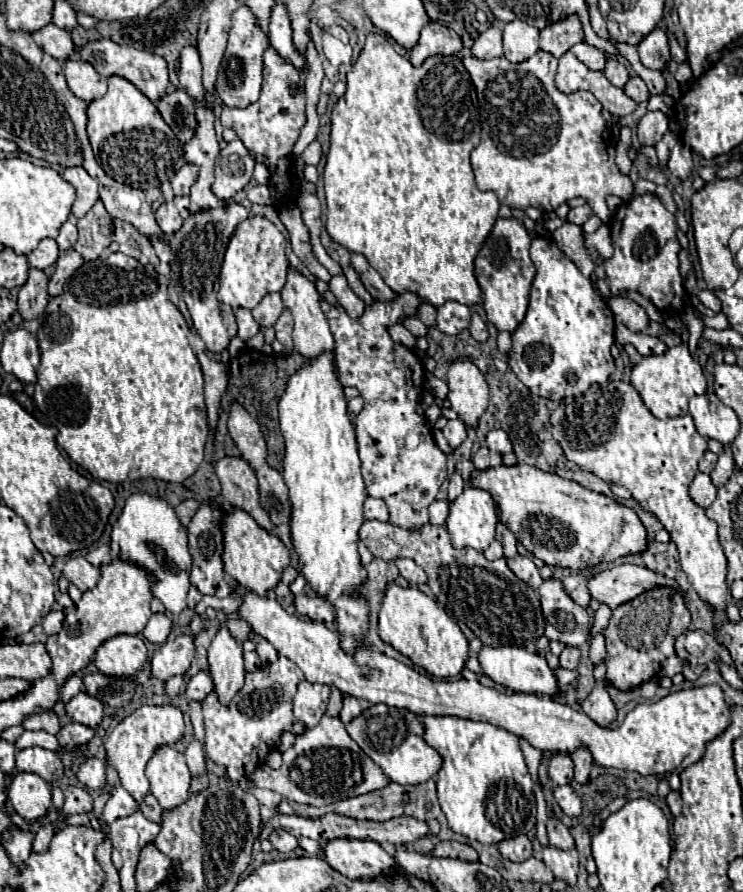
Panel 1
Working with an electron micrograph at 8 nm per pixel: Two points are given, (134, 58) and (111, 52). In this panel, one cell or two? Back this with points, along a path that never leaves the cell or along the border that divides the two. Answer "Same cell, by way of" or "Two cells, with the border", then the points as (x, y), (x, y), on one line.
Same cell, by way of (120, 59)

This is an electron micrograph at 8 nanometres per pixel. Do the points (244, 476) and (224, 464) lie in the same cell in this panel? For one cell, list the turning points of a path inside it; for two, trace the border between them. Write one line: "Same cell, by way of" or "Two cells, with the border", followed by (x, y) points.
Same cell, by way of (231, 472)

